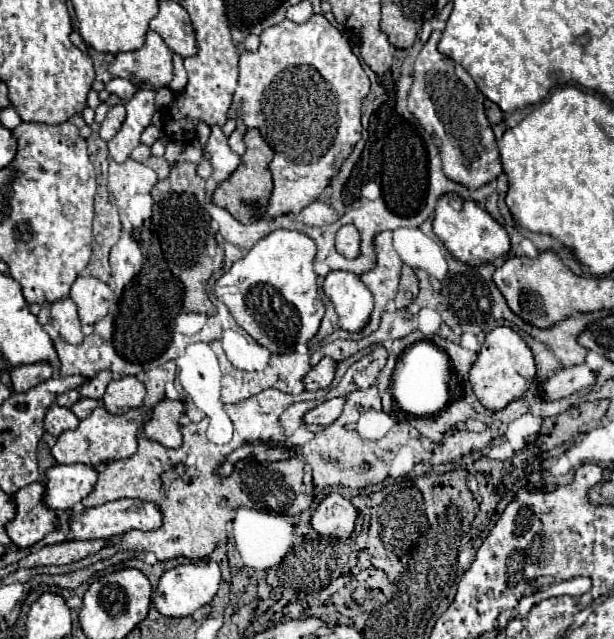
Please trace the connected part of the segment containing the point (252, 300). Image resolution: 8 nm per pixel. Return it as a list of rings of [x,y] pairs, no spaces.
[[[288,229],[272,231],[216,281],[214,293],[256,343],[274,355],[292,353],[298,343],[308,343],[318,333],[324,317],[314,257],[316,243],[304,233]]]

